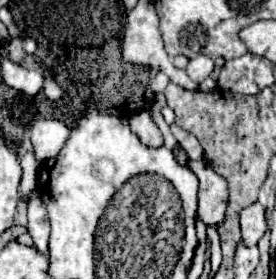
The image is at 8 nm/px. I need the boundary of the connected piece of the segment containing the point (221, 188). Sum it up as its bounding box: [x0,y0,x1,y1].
[188,160,228,226]

